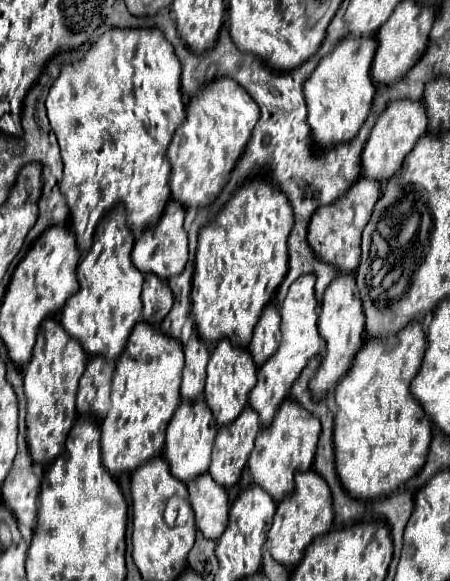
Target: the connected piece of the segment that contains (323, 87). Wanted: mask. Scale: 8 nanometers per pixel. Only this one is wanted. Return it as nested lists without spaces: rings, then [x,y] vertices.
[[[344,37],[328,57],[318,63],[318,69],[304,83],[304,97],[308,107],[308,125],[312,139],[320,147],[332,147],[350,141],[364,123],[372,97],[376,93],[370,75],[376,55],[374,37]]]

